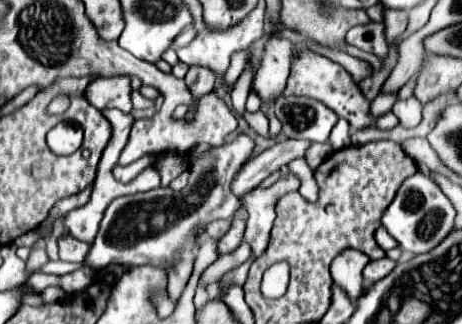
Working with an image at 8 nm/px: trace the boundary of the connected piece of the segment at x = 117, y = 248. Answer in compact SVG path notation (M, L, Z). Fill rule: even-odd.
M238 135L234 141L220 147L210 147L200 159L190 165L188 187L182 191L172 189L152 189L146 193L118 197L110 203L100 223L100 231L84 259L90 269L106 269L108 265L156 265L168 271L167 291L177 302L182 295L192 263L198 251L198 239L194 239L194 227L198 223L212 223L214 219L230 219L238 211L240 201L233 195L231 183L246 159L250 159L254 149L254 139L248 135ZM178 253L178 261L174 255Z

